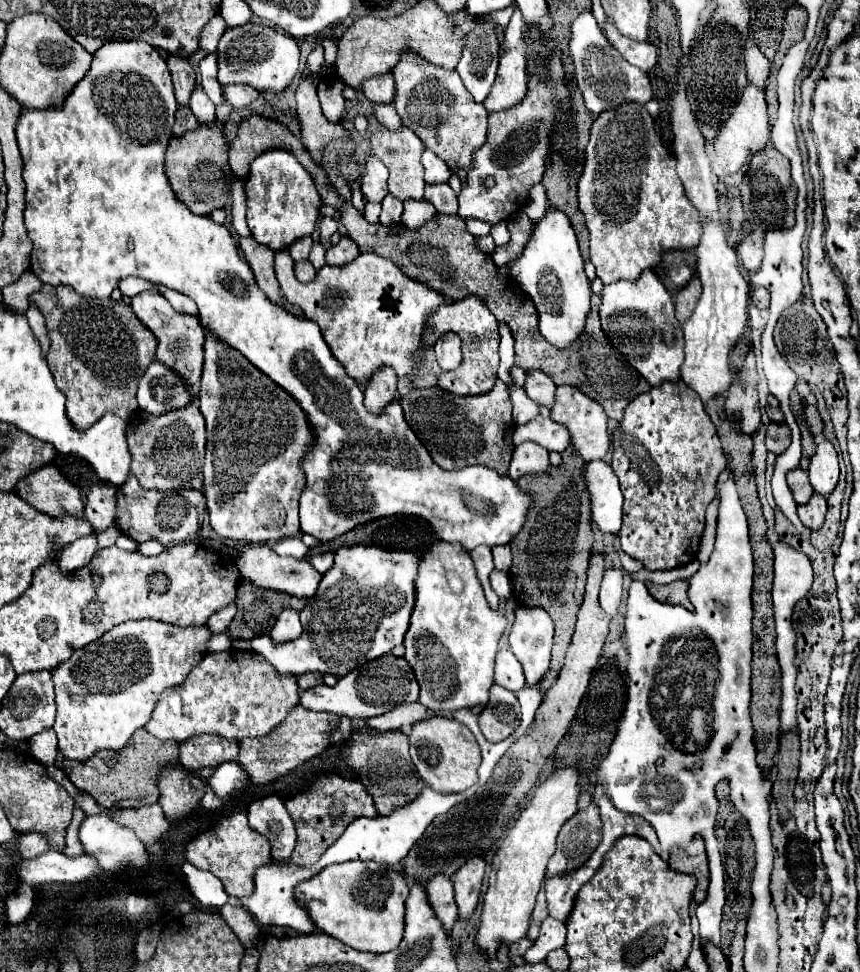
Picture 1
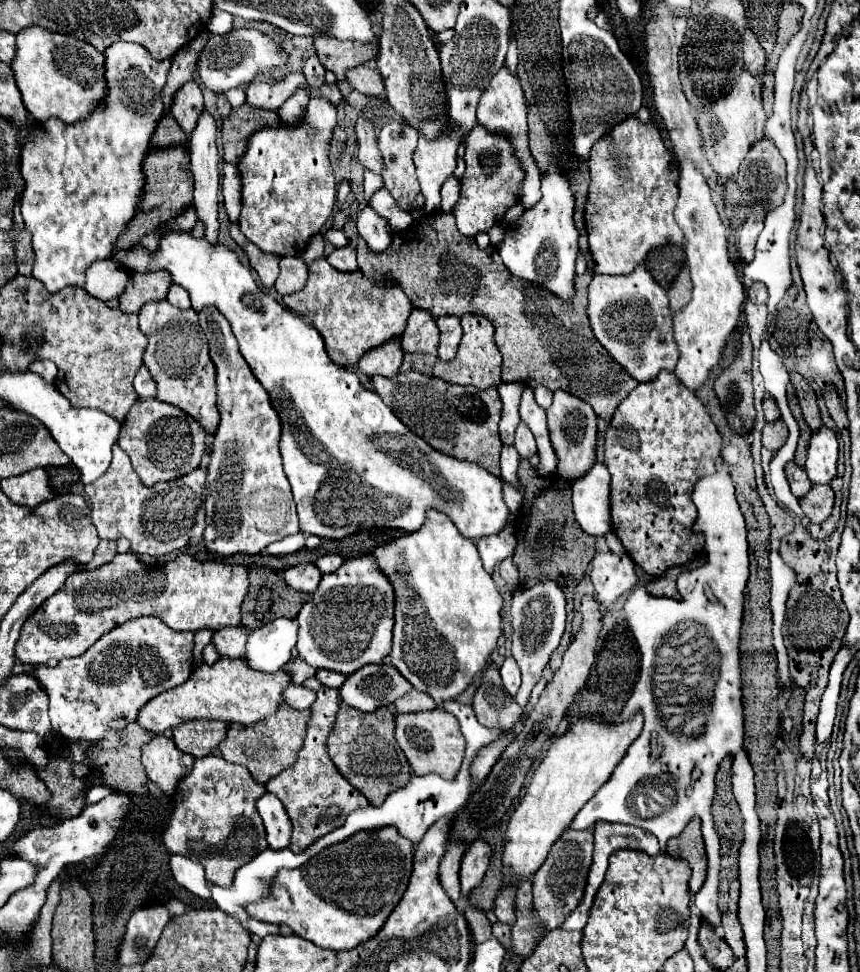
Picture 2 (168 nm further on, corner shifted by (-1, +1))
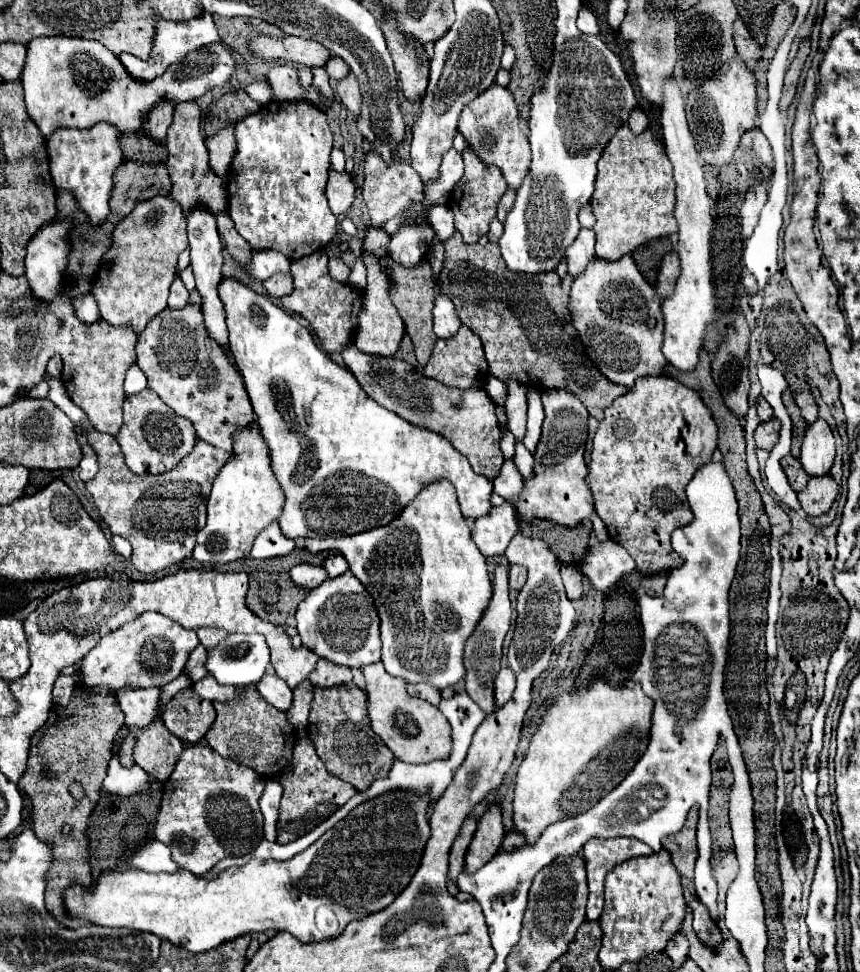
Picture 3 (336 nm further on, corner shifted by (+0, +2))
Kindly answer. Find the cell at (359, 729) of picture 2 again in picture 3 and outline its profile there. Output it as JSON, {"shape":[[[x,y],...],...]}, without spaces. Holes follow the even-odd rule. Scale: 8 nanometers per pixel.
{"shape":[[[354,682],[314,690],[308,734],[328,772],[352,784],[358,792],[368,790],[376,778],[386,778],[396,760],[388,746],[384,746],[380,736],[372,730],[368,718],[368,696]]]}

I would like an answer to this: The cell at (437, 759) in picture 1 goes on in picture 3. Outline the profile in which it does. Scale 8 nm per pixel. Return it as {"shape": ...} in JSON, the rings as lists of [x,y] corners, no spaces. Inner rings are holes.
{"shape":[[[374,662],[362,668],[366,678],[366,694],[368,694],[368,716],[372,728],[384,744],[394,752],[394,756],[408,764],[424,764],[432,760],[446,760],[452,750],[452,728],[444,714],[432,706],[430,702],[422,702],[420,698],[412,698],[406,692],[406,682],[402,678],[390,676],[382,662]]]}

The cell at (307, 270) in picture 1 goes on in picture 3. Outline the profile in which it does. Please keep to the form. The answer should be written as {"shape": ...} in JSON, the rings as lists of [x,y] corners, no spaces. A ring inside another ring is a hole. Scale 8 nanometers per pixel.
{"shape":[[[278,272],[278,274],[270,276],[268,280],[264,280],[264,288],[268,290],[270,296],[282,298],[294,290],[294,278],[290,272]]]}

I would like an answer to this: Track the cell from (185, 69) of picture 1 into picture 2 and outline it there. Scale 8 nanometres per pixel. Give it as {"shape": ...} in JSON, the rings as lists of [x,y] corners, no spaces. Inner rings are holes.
{"shape":[[[187,81],[175,95],[171,105],[171,115],[177,119],[179,127],[187,135],[185,149],[189,149],[189,135],[193,133],[193,127],[197,127],[197,115],[203,111],[203,95],[195,81]]]}

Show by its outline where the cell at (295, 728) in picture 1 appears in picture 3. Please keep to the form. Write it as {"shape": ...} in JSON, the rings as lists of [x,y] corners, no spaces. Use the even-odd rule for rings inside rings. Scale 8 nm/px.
{"shape":[[[248,688],[244,692],[242,702],[226,702],[226,704],[216,702],[214,708],[218,716],[212,730],[208,730],[206,740],[208,740],[208,746],[216,750],[220,756],[236,760],[244,766],[250,766],[264,778],[276,776],[286,766],[286,762],[290,762],[288,758],[292,756],[296,728],[288,722],[286,712],[270,706],[256,692],[256,688]]]}

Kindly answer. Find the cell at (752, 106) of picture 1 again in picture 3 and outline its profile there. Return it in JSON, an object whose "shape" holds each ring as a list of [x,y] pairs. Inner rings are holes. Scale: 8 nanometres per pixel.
{"shape":[[[730,62],[718,70],[716,78],[688,94],[686,116],[700,156],[710,166],[726,166],[746,130],[756,128],[756,78],[742,62]]]}

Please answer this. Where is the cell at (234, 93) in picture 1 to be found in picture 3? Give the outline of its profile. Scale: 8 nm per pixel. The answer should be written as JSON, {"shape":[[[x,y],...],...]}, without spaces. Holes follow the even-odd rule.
{"shape":[[[274,66],[268,72],[268,84],[272,90],[272,100],[276,102],[298,102],[298,100],[306,100],[318,108],[328,110],[330,106],[326,106],[326,98],[314,88],[304,88],[298,80],[298,70],[294,66]]]}

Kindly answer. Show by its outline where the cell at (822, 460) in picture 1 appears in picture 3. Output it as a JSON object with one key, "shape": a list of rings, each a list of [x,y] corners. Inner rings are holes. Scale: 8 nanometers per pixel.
{"shape":[[[818,418],[806,428],[800,462],[810,476],[826,476],[834,464],[834,434],[826,420]]]}

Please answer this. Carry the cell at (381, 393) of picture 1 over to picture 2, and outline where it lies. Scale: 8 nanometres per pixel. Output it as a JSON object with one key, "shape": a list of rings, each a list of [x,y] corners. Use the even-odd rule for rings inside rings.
{"shape":[[[393,337],[389,343],[383,343],[381,347],[375,347],[373,351],[367,351],[359,361],[357,367],[367,375],[395,375],[401,367],[403,351],[399,337]]]}

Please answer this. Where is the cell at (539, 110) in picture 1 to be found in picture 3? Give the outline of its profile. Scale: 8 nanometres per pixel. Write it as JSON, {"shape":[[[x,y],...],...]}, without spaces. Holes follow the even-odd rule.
{"shape":[[[468,146],[464,152],[464,164],[466,164],[466,172],[462,176],[462,180],[456,184],[454,192],[450,194],[448,206],[454,212],[454,222],[456,222],[456,230],[462,234],[464,242],[468,244],[476,244],[482,236],[488,234],[488,226],[490,220],[496,216],[496,206],[498,200],[504,196],[504,192],[508,190],[508,184],[504,182],[504,176],[500,170],[496,170],[494,164],[486,164],[480,158],[476,158],[476,152]]]}

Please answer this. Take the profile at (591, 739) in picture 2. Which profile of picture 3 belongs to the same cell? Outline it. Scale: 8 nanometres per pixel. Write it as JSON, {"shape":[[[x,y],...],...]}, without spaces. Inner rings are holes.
{"shape":[[[602,678],[580,692],[560,694],[548,714],[540,720],[528,754],[518,768],[512,816],[514,830],[522,834],[528,844],[534,844],[550,824],[590,810],[600,798],[604,798],[604,794],[608,794],[608,790],[618,786],[618,782],[624,780],[624,776],[632,770],[648,746],[652,706],[654,702],[642,692],[640,684],[614,688]]]}

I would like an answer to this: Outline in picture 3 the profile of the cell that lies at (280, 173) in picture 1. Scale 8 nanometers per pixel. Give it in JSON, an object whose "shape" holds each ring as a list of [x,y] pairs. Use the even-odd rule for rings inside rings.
{"shape":[[[270,102],[260,112],[242,118],[236,124],[236,154],[228,170],[228,214],[238,234],[252,250],[276,250],[290,260],[300,260],[326,248],[336,236],[338,218],[330,212],[326,200],[326,180],[332,152],[332,130],[322,110],[308,102]]]}

